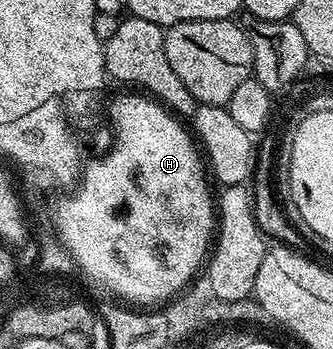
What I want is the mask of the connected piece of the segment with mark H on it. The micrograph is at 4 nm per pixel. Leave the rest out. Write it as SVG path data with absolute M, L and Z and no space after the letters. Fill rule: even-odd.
M132 93L116 99L114 97L107 108L108 118L115 122L117 128L115 160L141 158L137 190L129 196L127 212L121 216L123 222L117 220L117 214L107 210L107 204L99 204L107 196L107 174L111 172L109 160L89 168L89 181L85 182L85 190L79 198L69 200L61 208L55 230L69 253L79 258L79 270L83 274L91 272L91 275L103 280L111 288L131 298L149 300L156 305L178 295L200 271L215 232L215 200L205 176L207 170L204 161L190 131L186 131L180 124L182 121L158 101L143 94Z

